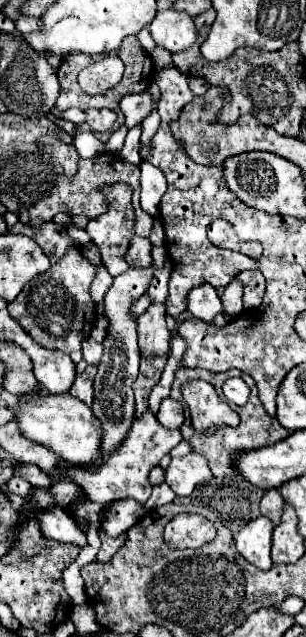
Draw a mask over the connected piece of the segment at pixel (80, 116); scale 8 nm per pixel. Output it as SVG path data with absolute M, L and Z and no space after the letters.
M55 107L50 109L50 113L55 116L62 116L65 120L69 120L77 125L86 121L86 114L84 111L76 108L69 109L64 112L59 112Z

